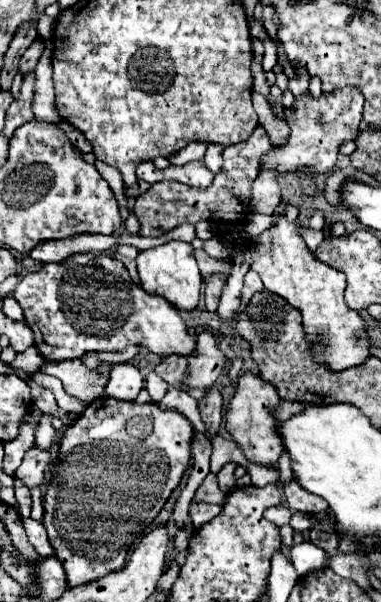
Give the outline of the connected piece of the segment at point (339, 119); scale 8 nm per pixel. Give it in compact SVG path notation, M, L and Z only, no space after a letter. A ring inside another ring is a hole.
M351 87L325 93L319 99L307 95L305 99L295 101L293 107L285 109L285 121L291 127L289 139L283 145L271 147L261 157L259 169L275 173L289 173L289 171L311 171L317 175L329 173L337 163L339 145L359 135L361 113L363 113L363 95L361 91Z

